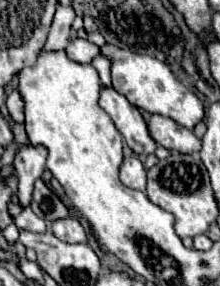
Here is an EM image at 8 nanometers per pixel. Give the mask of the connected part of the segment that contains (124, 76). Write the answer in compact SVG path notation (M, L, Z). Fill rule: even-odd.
M104 44L100 48L100 52L102 52L102 56L106 56L110 60L114 90L118 94L122 94L132 106L146 110L150 114L170 116L172 120L178 120L178 124L182 124L186 128L194 128L204 118L204 106L202 106L200 98L172 74L172 70L166 62L160 62L158 58L152 58L146 54L122 50L112 44Z

